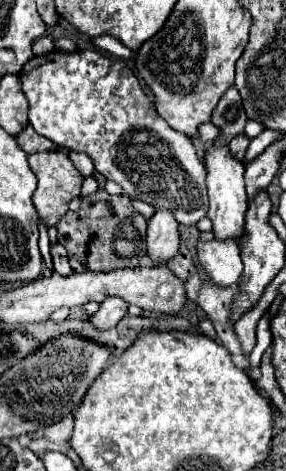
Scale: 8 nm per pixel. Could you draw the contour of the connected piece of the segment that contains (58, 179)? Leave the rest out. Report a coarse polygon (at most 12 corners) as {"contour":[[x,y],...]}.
{"contour":[[65,152],[29,156],[33,204],[51,228],[79,196],[83,176]]}

